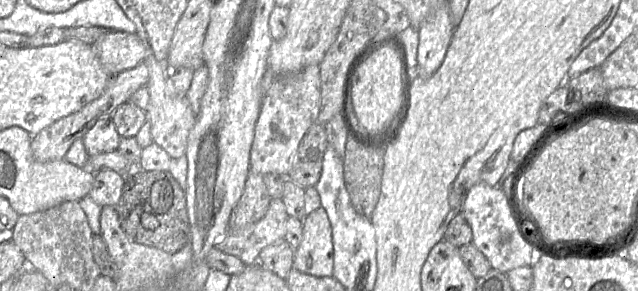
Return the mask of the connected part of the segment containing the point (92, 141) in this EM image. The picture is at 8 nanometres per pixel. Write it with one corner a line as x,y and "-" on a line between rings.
103,117
82,137
88,156
113,152
118,149
120,135
111,118

